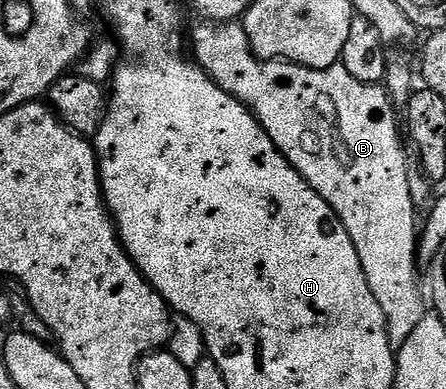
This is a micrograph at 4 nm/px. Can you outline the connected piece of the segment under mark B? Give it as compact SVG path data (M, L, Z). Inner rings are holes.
M237 20L228 21L225 23L202 23L206 25L202 25L198 30L194 33L194 53L192 52L193 60L197 61L198 66L201 67L205 73L215 81L215 83L221 87L224 91L228 91L228 95L232 95L238 100L240 103L244 103L249 109L251 109L254 113L254 118L259 121L260 124L264 127L264 131L266 134L272 139L272 143L276 143L276 147L279 151L284 155L284 159L288 159L288 163L292 167L296 167L296 171L300 171L300 175L304 180L312 186L314 190L324 199L324 203L328 203L328 207L332 207L332 211L336 211L336 215L340 219L340 223L344 223L344 227L348 231L348 235L352 239L352 243L356 247L356 255L360 255L360 263L364 267L364 275L368 279L368 287L372 287L372 295L376 295L376 301L380 303L380 307L384 311L384 319L386 320L386 326L388 327L388 335L390 336L390 346L397 351L400 346L404 343L404 339L408 339L408 335L412 335L412 331L415 327L420 323L420 319L424 316L427 316L428 313L428 305L426 309L426 305L422 302L422 289L418 286L418 265L420 266L420 258L416 252L418 247L418 239L419 234L416 232L416 225L414 229L414 212L416 212L416 206L414 204L414 200L412 199L412 195L410 194L410 170L411 166L409 164L406 165L406 153L402 150L402 137L398 134L398 121L400 125L400 117L398 117L394 112L396 112L396 106L393 101L391 101L390 97L387 95L385 88L381 84L369 85L368 83L364 83L360 79L356 79L356 75L352 75L347 71L345 67L341 63L333 65L332 67L328 67L327 69L309 69L308 67L304 67L303 65L294 65L291 61L263 61L262 58L257 57L257 55L252 51L252 47L250 46L250 40L248 39L248 35L246 34L246 26L245 24L239 23Z

